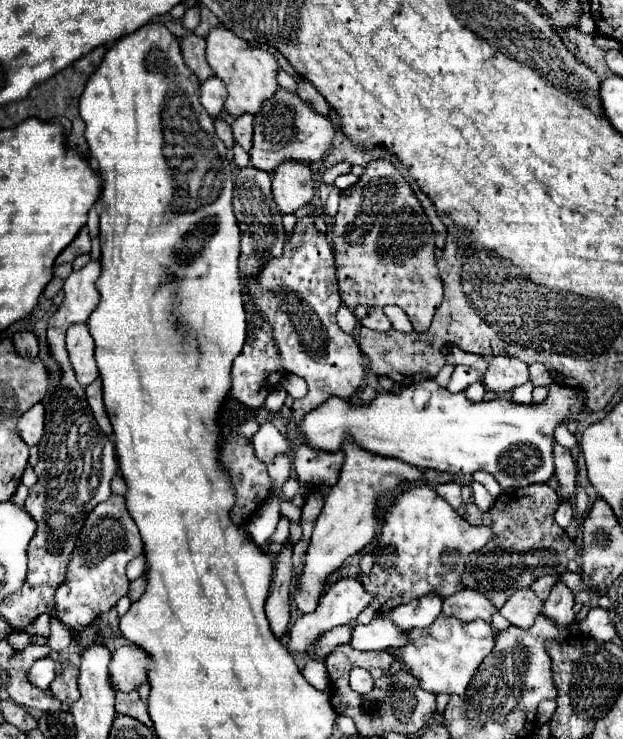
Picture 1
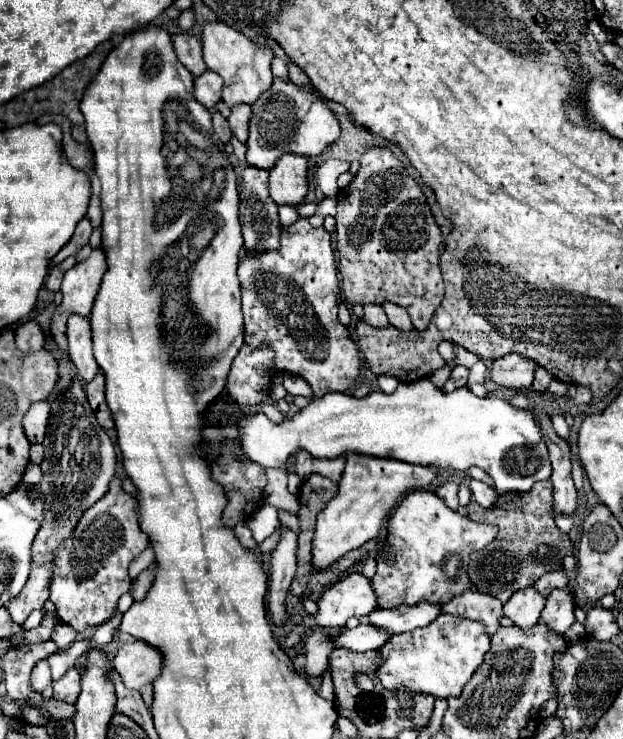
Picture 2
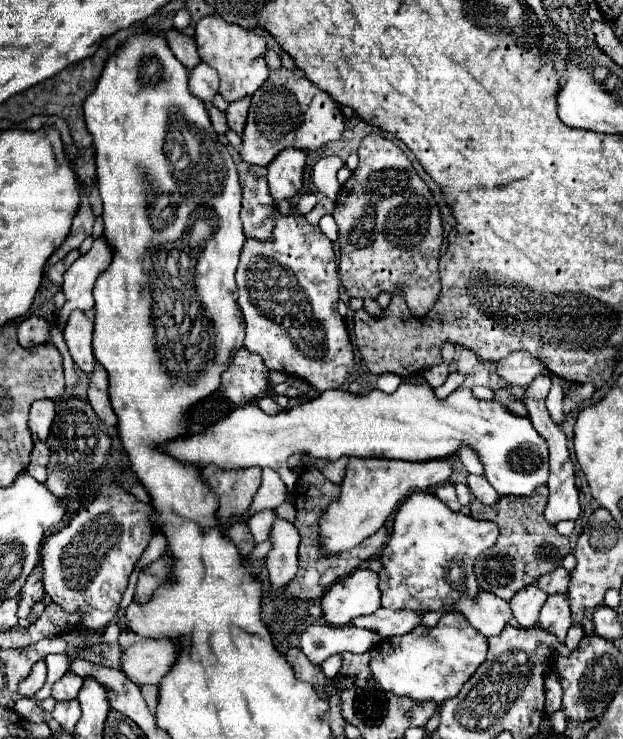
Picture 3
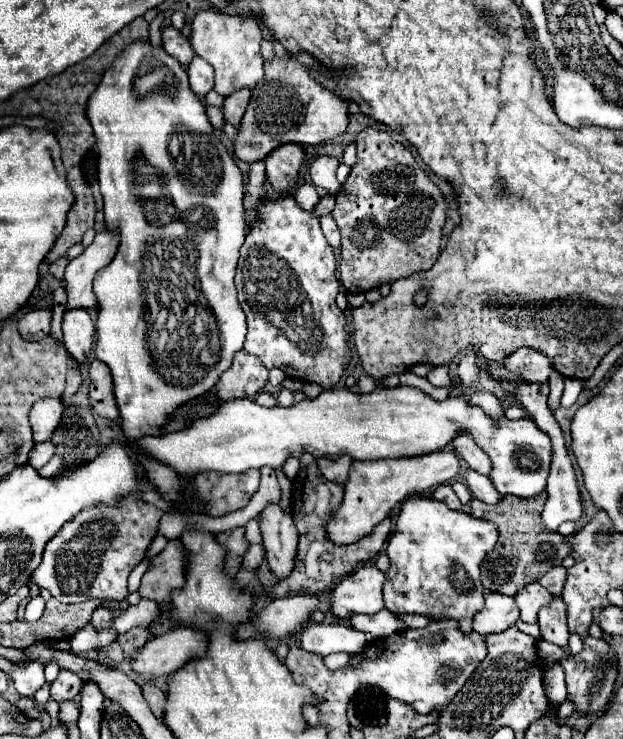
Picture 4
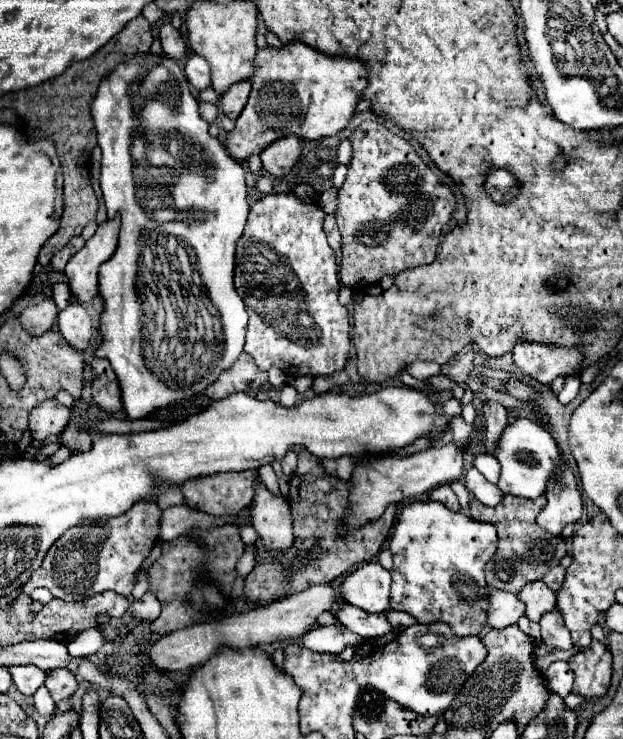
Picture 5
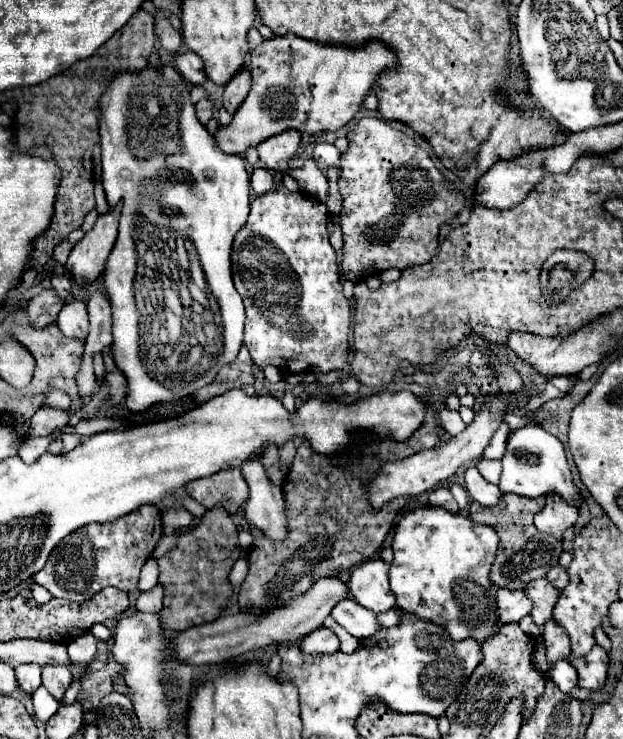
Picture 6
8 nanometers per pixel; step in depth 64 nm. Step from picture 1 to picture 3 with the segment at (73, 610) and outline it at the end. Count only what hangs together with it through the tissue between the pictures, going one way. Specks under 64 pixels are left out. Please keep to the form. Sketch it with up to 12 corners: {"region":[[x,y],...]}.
{"region":[[120,484],[42,548],[42,584],[104,630],[154,536]]}

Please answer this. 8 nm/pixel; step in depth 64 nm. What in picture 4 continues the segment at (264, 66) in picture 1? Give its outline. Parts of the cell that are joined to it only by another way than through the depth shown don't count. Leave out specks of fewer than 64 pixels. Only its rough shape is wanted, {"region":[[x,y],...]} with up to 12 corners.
{"region":[[198,10],[190,44],[228,96],[264,76],[256,16]]}

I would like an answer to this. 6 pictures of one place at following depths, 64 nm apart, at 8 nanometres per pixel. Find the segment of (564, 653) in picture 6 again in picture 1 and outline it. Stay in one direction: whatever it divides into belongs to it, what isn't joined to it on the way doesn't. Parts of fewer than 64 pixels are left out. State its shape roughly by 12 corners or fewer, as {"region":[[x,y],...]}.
{"region":[[552,588],[542,614],[560,628],[574,624],[574,594]]}

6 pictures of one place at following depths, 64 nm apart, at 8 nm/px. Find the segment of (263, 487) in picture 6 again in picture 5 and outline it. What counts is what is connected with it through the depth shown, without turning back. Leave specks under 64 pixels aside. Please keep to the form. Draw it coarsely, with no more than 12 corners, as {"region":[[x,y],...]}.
{"region":[[256,480],[250,524],[272,552],[292,546],[290,506]]}

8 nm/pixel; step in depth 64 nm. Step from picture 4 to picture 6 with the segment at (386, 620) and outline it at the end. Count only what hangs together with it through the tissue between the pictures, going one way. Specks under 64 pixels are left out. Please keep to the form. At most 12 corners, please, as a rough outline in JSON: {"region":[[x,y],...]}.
{"region":[[352,598],[330,616],[356,638],[378,630],[376,614]]}

